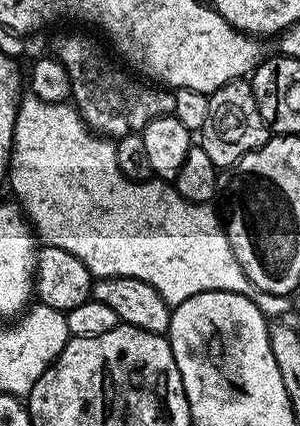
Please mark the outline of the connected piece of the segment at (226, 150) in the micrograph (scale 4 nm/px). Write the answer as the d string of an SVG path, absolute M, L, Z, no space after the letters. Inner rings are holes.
M236 78L230 84L222 84L213 94L208 95L210 113L206 115L206 124L198 132L198 144L202 152L214 160L218 168L235 166L242 156L262 148L270 137L266 120L262 120L262 112L258 112L258 100L254 100L251 81Z

